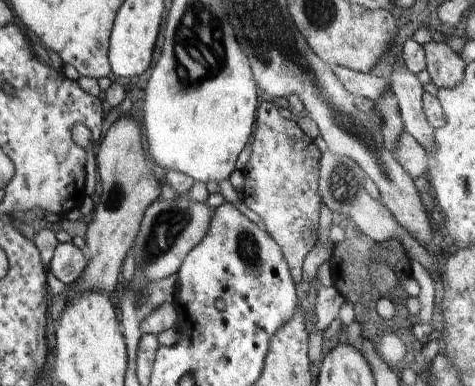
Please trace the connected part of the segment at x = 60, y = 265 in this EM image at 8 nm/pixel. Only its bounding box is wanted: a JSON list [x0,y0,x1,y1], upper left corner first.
[48,240,87,286]

